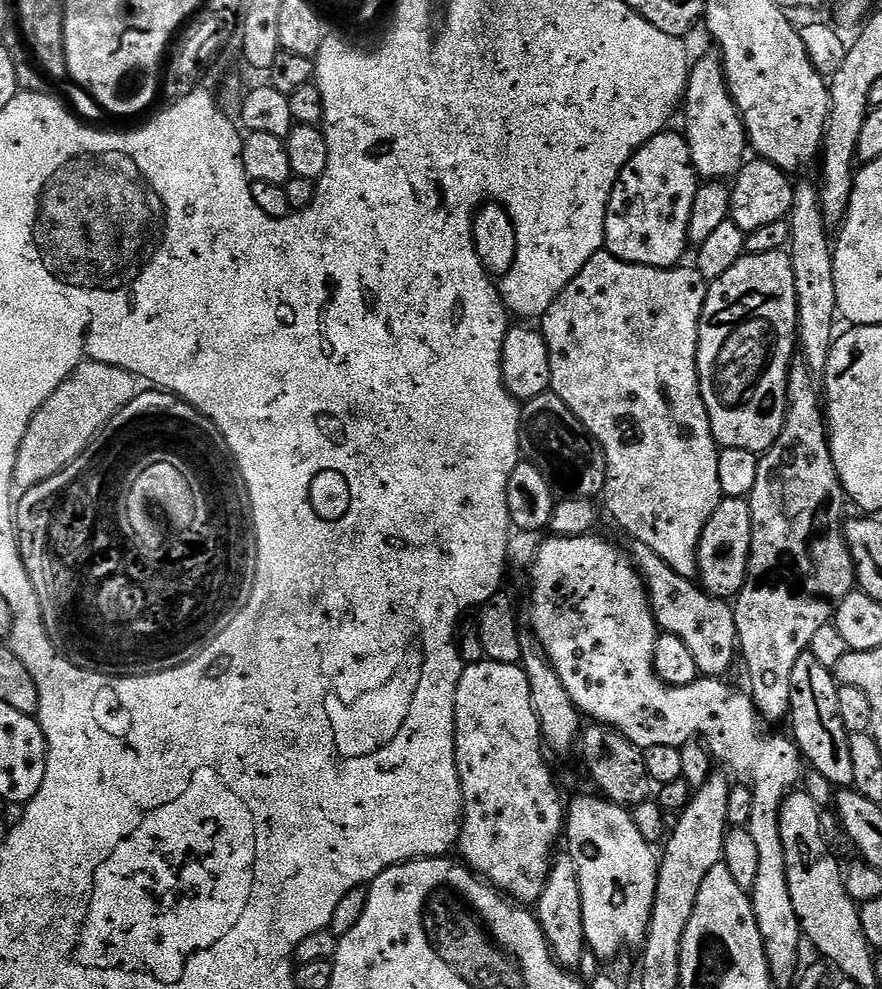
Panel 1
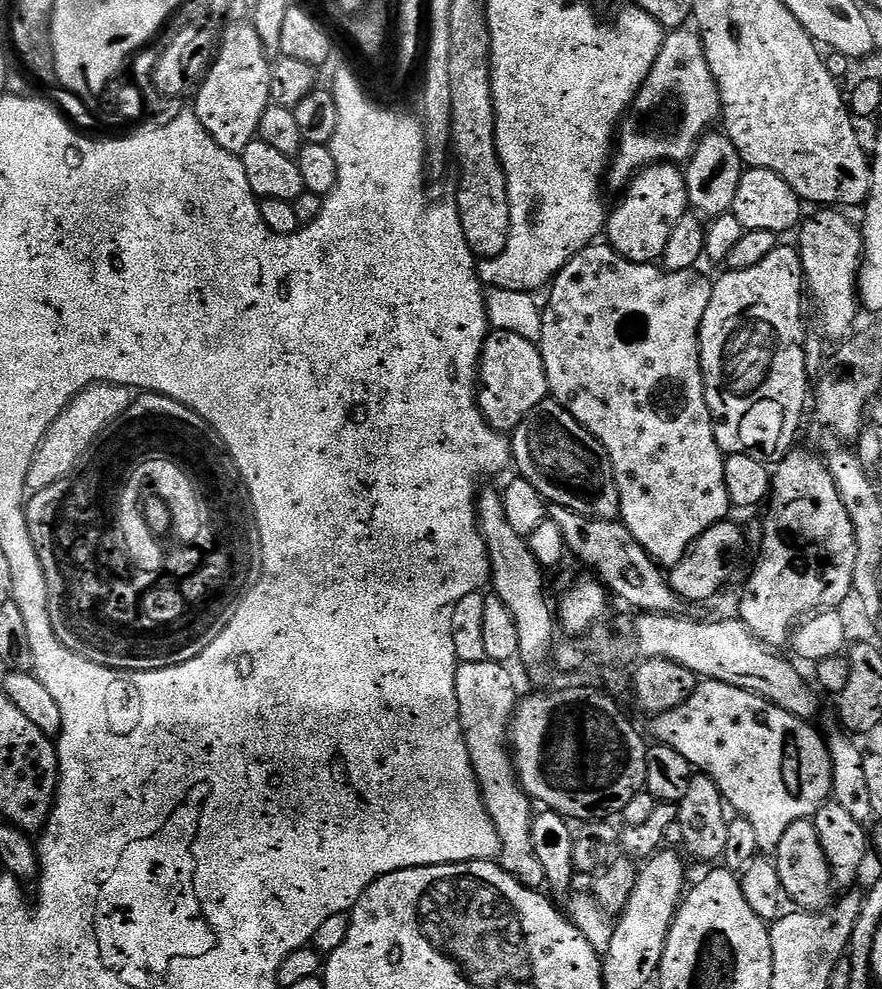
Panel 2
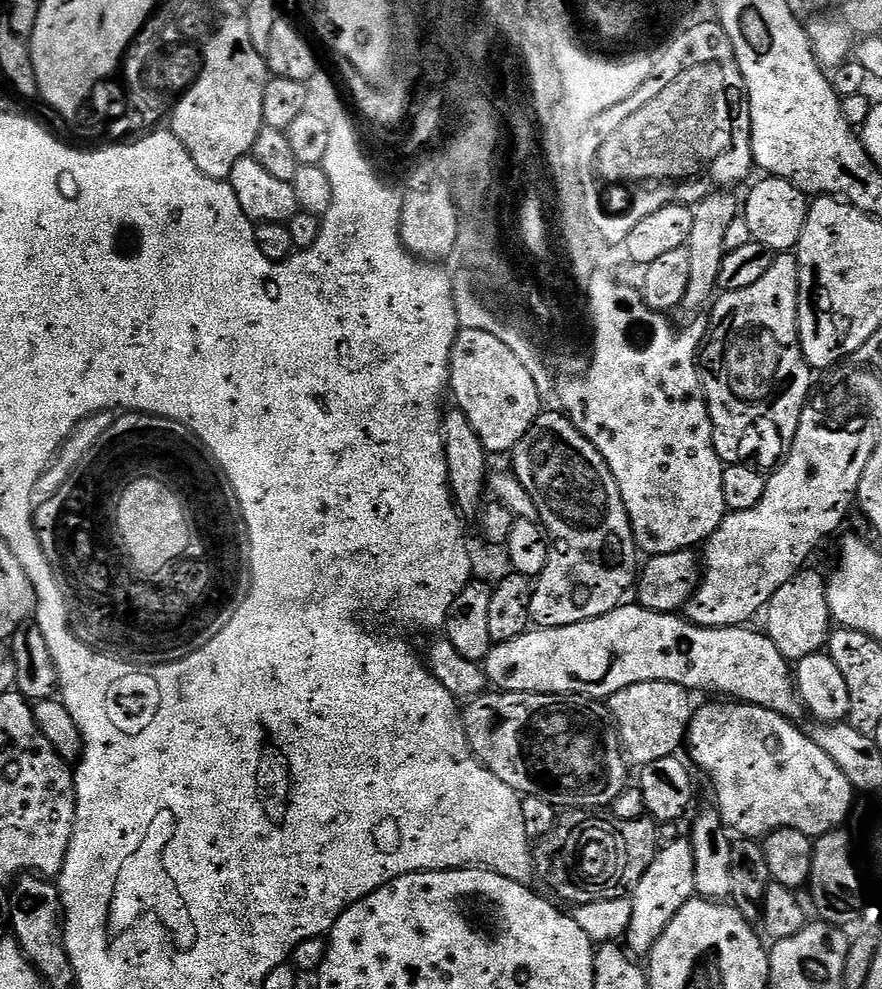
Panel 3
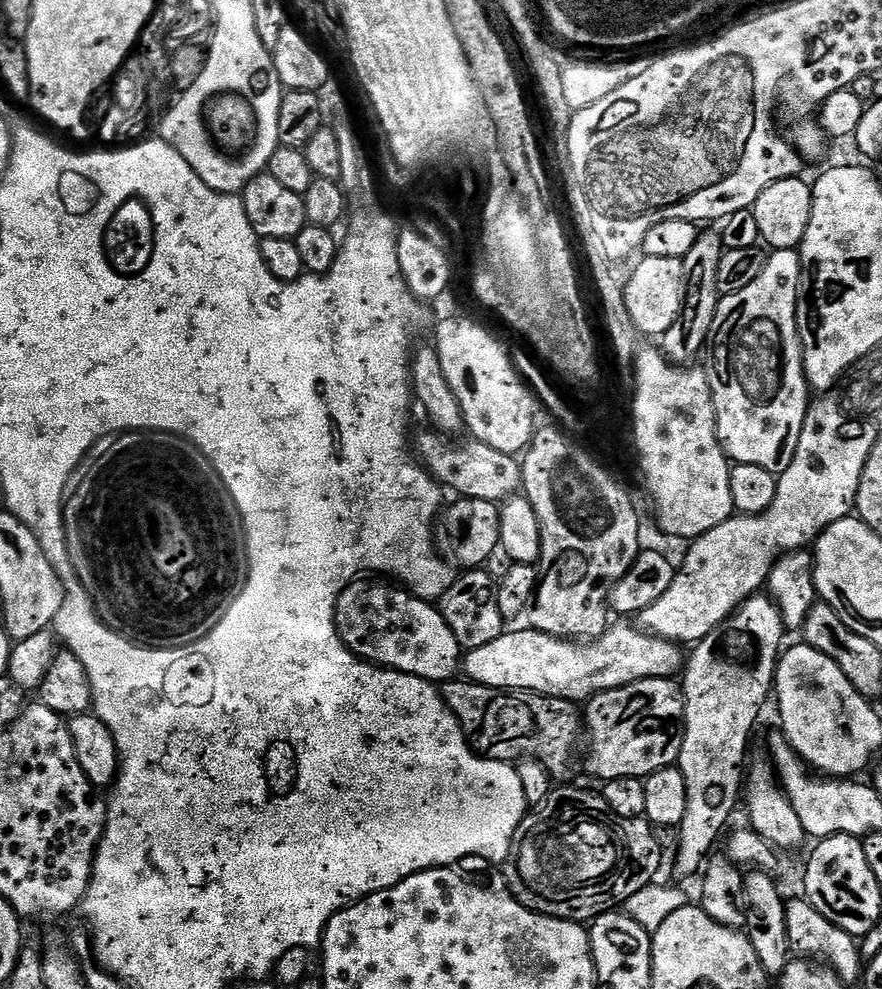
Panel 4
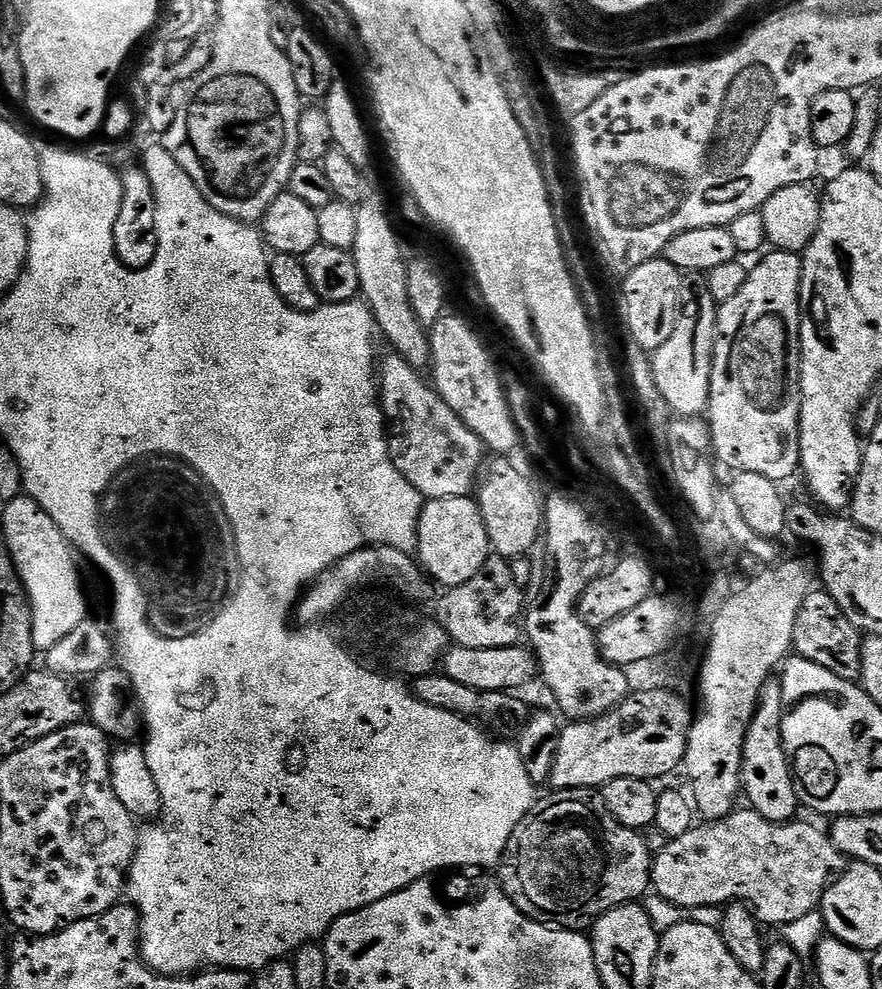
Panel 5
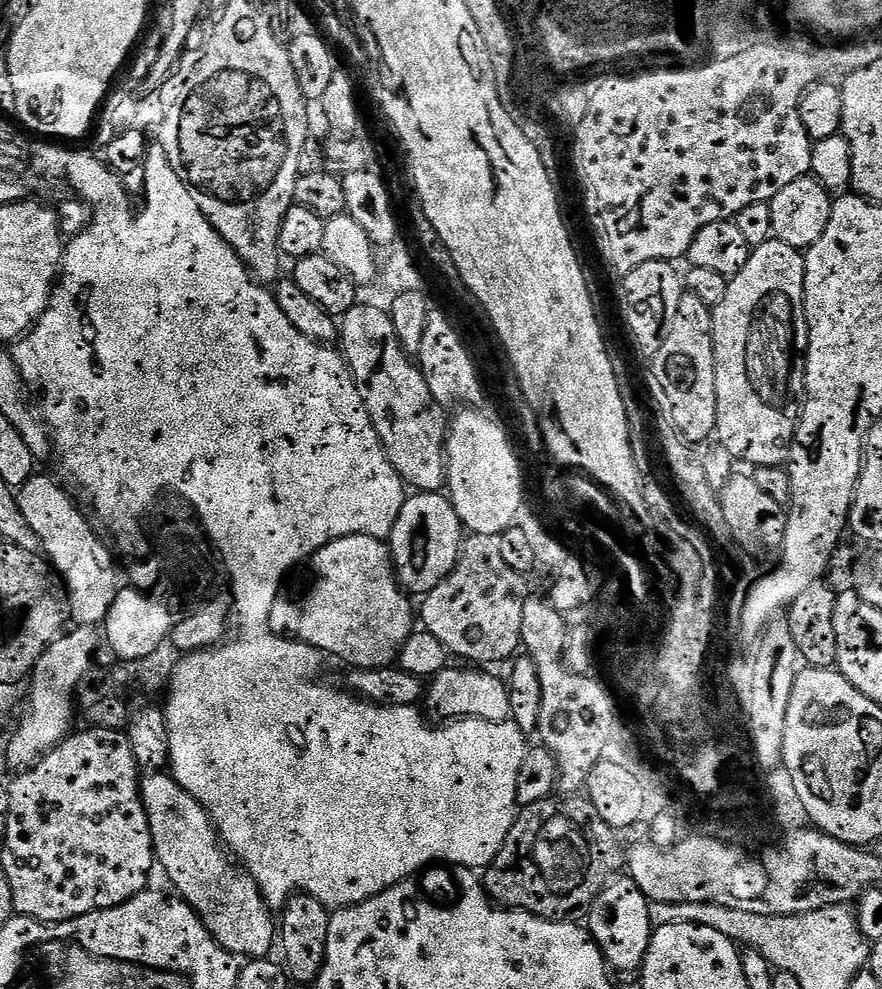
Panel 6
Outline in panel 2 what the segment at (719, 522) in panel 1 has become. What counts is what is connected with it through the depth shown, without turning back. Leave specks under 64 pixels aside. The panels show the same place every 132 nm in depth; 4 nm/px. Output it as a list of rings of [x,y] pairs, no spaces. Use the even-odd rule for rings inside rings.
[[[731,519],[720,521],[710,526],[706,534],[684,551],[682,562],[678,562],[670,570],[670,583],[673,591],[681,601],[700,604],[703,600],[712,600],[732,580],[732,575],[740,568],[744,560],[744,551],[748,548],[748,540],[738,525],[732,524]]]

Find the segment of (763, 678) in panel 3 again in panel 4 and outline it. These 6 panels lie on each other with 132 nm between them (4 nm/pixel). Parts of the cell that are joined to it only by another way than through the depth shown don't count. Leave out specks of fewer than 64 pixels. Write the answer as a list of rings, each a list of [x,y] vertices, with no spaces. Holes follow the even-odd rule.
[[[613,623],[595,642],[559,640],[529,627],[523,631],[508,630],[486,646],[467,649],[462,656],[463,675],[474,684],[491,688],[539,692],[542,696],[587,702],[599,692],[609,692],[639,680],[675,677],[682,668],[679,643],[628,624]]]

